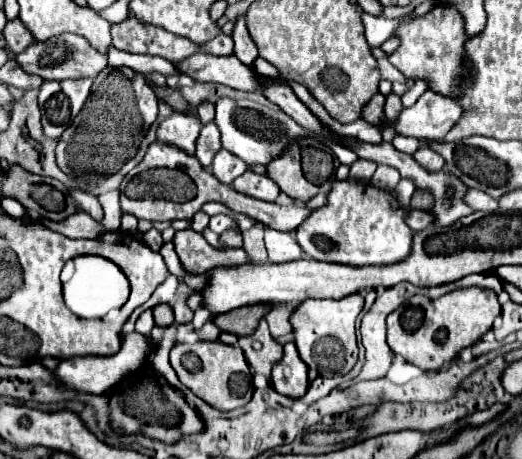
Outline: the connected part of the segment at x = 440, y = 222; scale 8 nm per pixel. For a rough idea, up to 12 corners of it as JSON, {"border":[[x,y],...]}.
{"border":[[351,143],[361,159],[395,167],[433,195],[433,225],[473,213],[467,185],[447,167],[427,171],[391,143]]}

